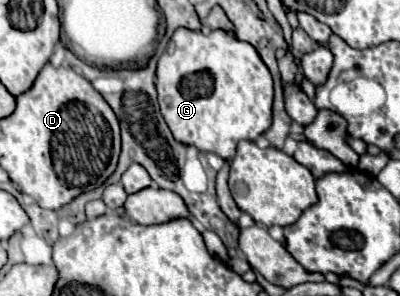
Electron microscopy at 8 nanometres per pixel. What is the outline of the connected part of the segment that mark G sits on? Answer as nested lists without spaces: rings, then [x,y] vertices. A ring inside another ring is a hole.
[[[178,27],[166,51],[158,59],[156,87],[162,117],[166,119],[174,139],[184,145],[196,145],[206,153],[218,153],[224,159],[234,157],[238,141],[254,141],[272,123],[272,77],[268,67],[250,43],[240,41],[234,33],[222,29],[214,29],[204,35],[202,31]]]

